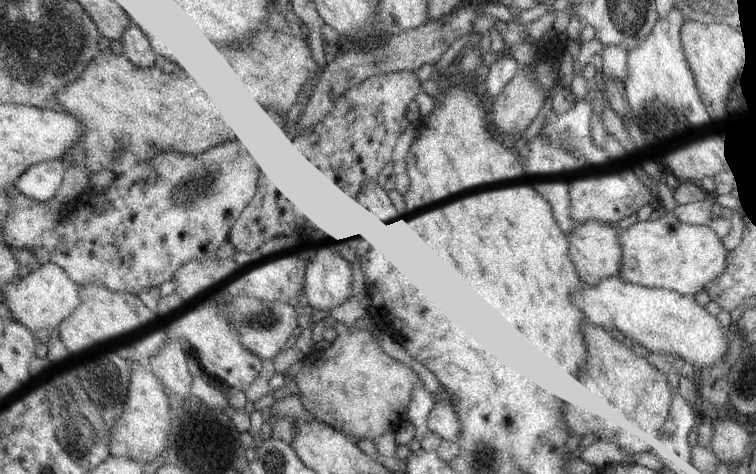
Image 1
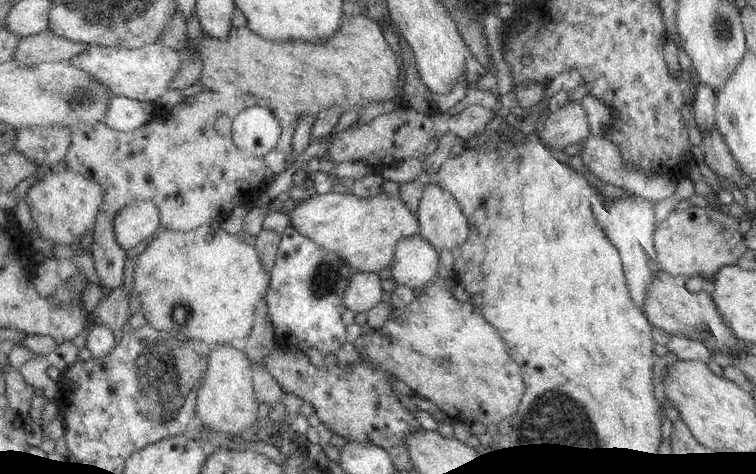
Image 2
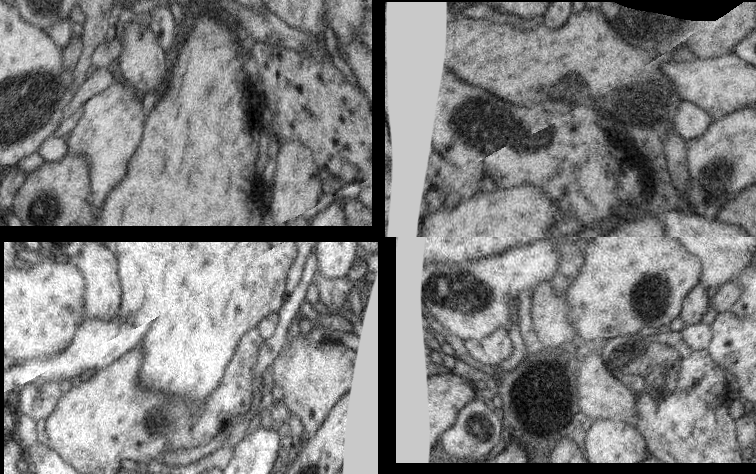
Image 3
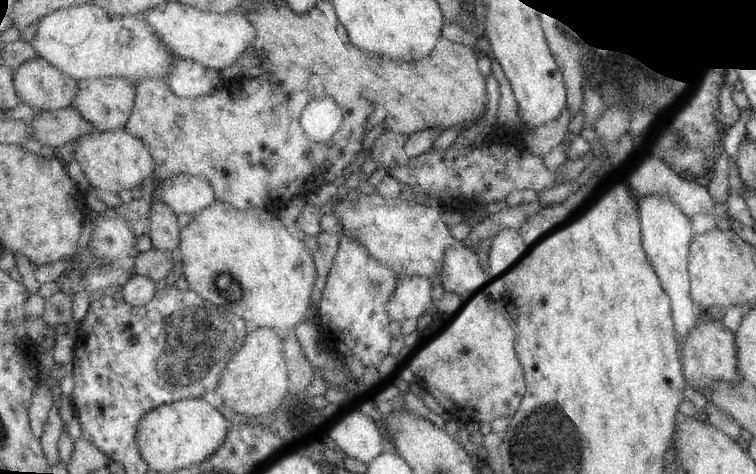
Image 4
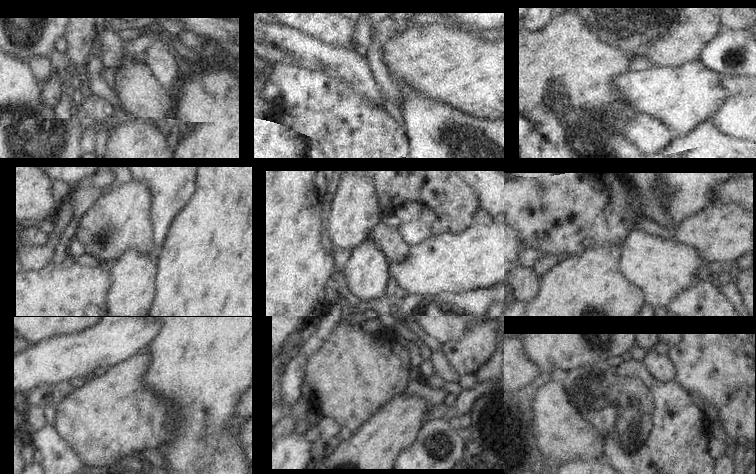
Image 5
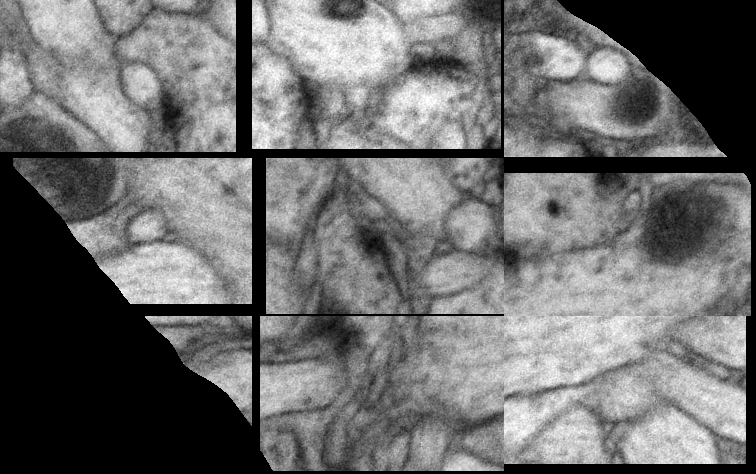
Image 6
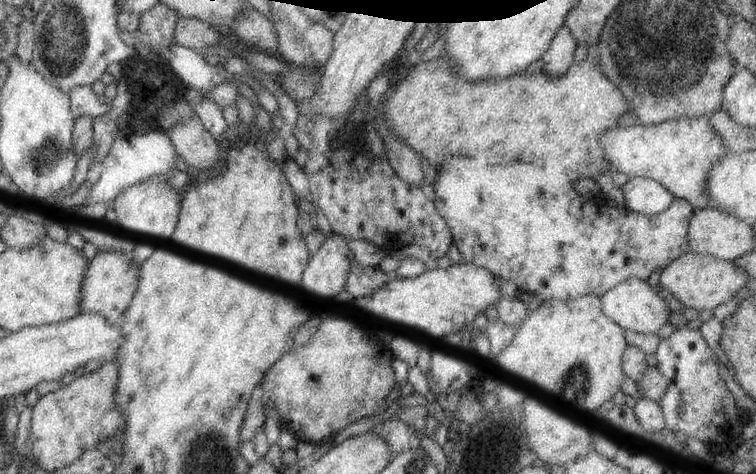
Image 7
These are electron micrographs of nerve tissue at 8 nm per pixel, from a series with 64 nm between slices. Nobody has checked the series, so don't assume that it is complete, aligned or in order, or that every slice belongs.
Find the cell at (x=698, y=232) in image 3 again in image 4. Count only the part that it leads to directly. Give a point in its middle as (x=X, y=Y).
(x=183, y=195)

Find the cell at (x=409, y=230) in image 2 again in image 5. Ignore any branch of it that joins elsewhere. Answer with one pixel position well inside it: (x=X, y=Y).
(x=486, y=255)

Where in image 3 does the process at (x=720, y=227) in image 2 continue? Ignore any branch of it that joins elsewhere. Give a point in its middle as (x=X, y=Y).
(x=59, y=194)

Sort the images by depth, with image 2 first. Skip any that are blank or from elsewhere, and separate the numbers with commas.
2, 4, 6, 7, 1, 5, 3

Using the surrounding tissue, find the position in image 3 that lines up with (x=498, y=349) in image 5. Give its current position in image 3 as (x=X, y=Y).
(x=516, y=344)

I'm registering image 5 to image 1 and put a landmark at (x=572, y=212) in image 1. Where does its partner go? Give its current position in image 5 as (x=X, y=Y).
(x=144, y=245)

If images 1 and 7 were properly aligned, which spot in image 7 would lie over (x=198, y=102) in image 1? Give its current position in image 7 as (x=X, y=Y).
(x=497, y=107)

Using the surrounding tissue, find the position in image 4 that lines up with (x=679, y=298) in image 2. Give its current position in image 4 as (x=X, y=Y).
(x=724, y=363)

